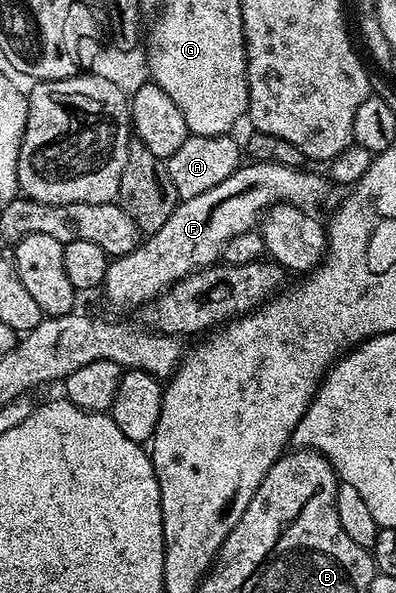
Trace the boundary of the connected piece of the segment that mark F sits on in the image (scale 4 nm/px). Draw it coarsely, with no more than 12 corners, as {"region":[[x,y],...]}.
{"region":[[248,162],[180,200],[109,263],[116,308],[143,306],[276,204],[331,198],[327,175]]}

